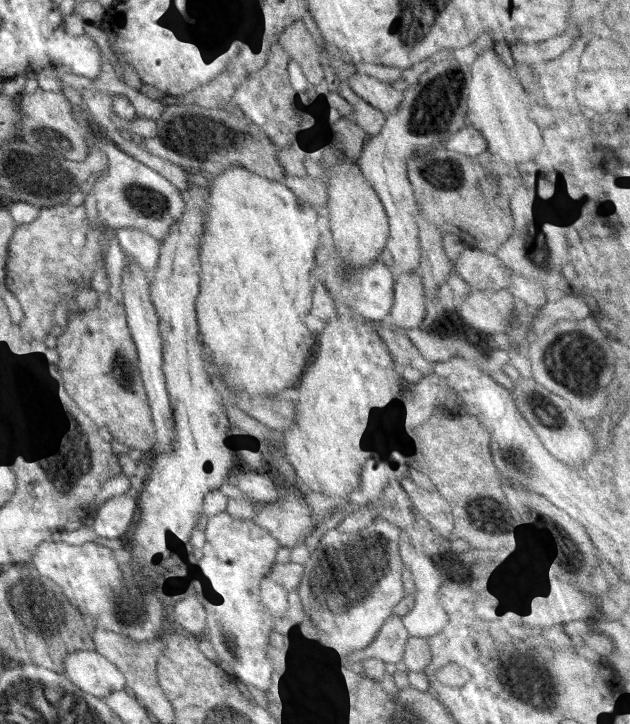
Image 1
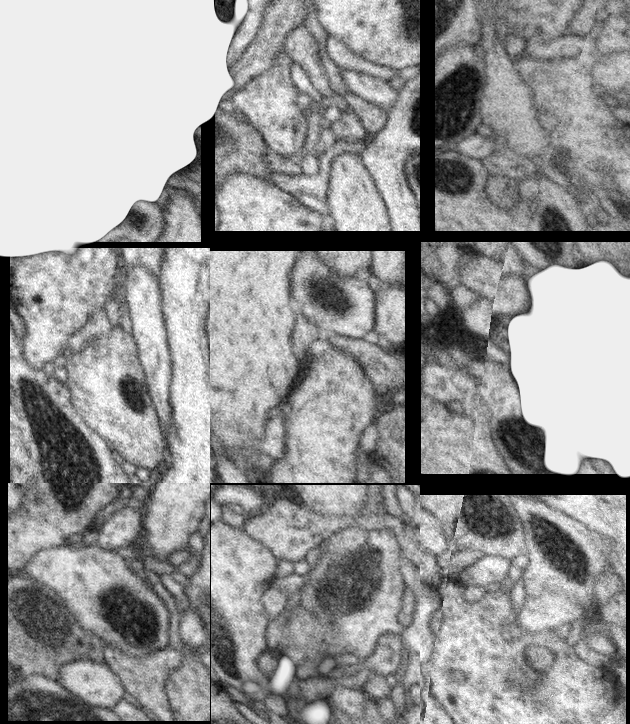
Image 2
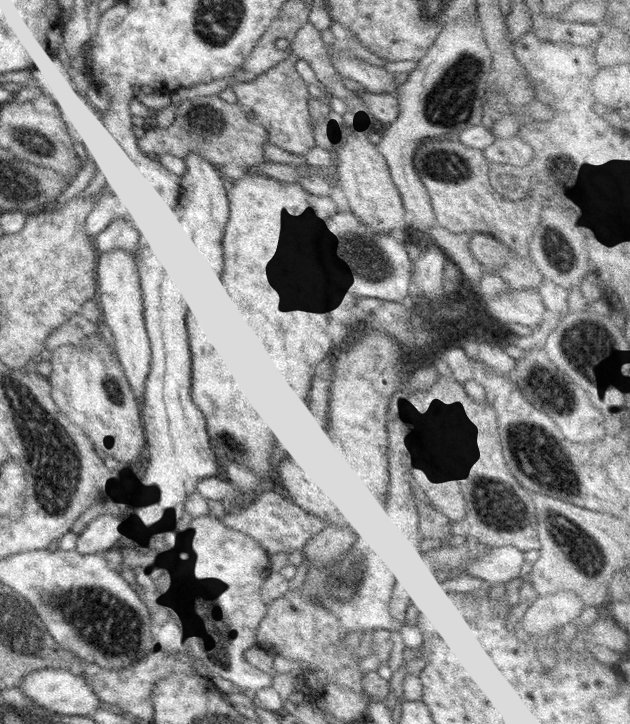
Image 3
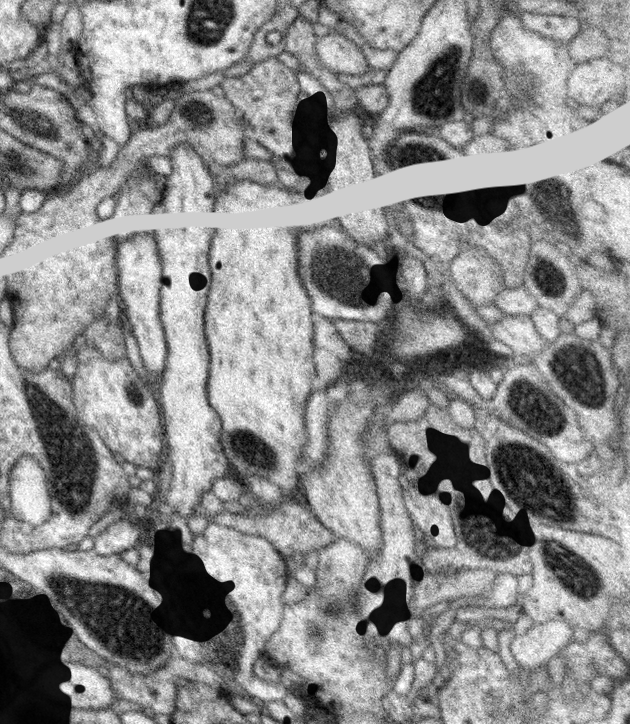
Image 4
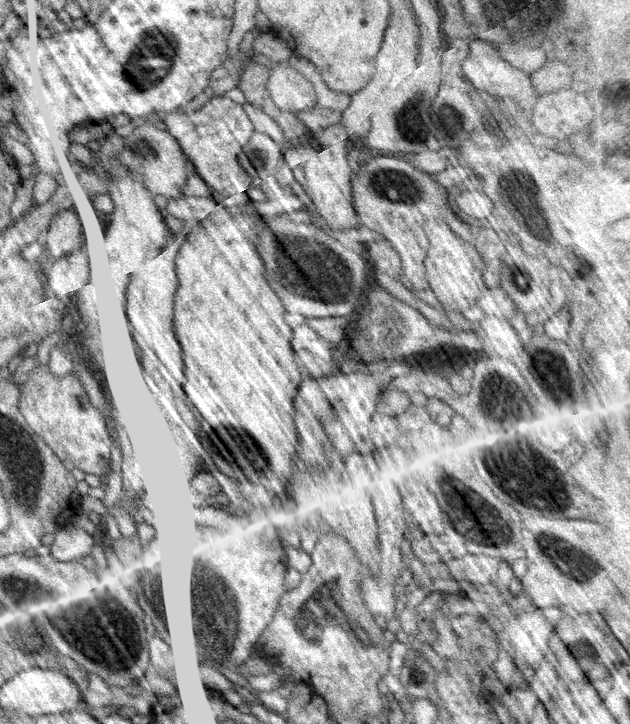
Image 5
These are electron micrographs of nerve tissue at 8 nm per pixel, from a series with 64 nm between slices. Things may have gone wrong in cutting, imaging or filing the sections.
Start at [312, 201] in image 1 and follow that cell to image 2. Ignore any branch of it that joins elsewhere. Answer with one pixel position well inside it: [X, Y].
[318, 186]

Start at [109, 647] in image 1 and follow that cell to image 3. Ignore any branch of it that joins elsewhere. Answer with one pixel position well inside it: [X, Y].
[130, 687]

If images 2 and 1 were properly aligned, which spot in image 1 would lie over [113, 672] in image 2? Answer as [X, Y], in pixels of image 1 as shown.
[109, 664]

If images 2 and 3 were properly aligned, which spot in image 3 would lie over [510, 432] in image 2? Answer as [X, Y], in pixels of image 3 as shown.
[521, 441]

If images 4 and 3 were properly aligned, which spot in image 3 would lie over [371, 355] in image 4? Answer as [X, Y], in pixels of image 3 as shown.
[386, 329]

